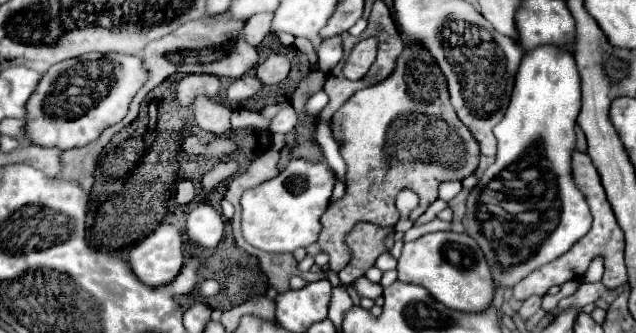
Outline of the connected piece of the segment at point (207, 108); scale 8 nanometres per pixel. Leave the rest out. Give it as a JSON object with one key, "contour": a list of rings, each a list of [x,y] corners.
{"contour":[[[197,97],[197,101],[193,103],[193,115],[195,123],[209,133],[223,135],[229,131],[231,109],[227,109],[225,105],[219,105],[207,97]]]}

